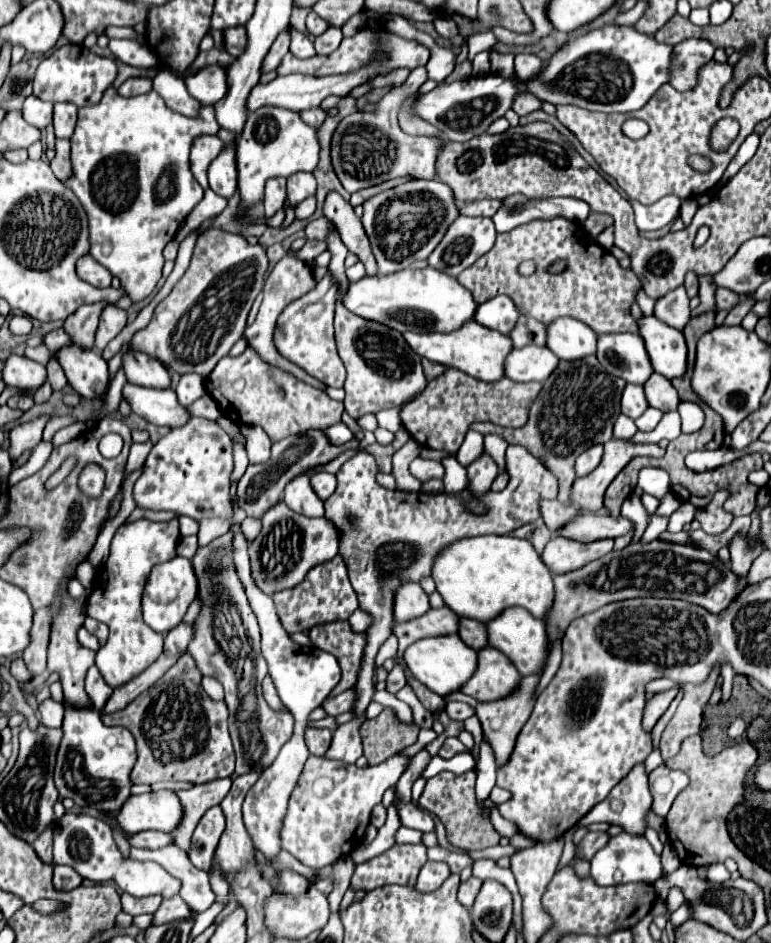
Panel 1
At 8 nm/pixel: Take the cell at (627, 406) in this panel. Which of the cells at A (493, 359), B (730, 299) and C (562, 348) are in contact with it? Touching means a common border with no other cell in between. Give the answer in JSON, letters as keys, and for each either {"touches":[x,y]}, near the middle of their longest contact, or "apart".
{"A":"apart","B":"apart","C":"apart"}

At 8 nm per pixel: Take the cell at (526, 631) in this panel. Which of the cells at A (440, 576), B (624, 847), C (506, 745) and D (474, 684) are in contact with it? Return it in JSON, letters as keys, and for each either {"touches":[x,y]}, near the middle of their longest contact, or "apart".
{"A":{"touches":[515,606]},"B":"apart","C":{"touches":[531,675]},"D":{"touches":[508,658]}}

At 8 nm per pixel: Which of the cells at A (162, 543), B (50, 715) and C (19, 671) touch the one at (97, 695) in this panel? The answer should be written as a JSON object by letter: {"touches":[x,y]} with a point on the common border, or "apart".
{"A":{"touches":[102,677]},"B":"apart","C":"apart"}

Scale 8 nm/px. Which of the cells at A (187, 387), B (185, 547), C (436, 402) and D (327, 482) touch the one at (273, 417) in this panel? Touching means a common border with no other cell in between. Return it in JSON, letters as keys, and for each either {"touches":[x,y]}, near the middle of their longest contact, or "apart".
{"A":{"touches":[204,385]},"B":"apart","C":"apart","D":"apart"}

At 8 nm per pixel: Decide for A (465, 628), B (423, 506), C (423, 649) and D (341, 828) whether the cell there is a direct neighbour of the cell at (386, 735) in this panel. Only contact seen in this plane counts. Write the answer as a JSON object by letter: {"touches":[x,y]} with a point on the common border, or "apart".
{"A":"apart","B":{"touches":[360,736]},"C":"apart","D":{"touches":[383,760]}}

